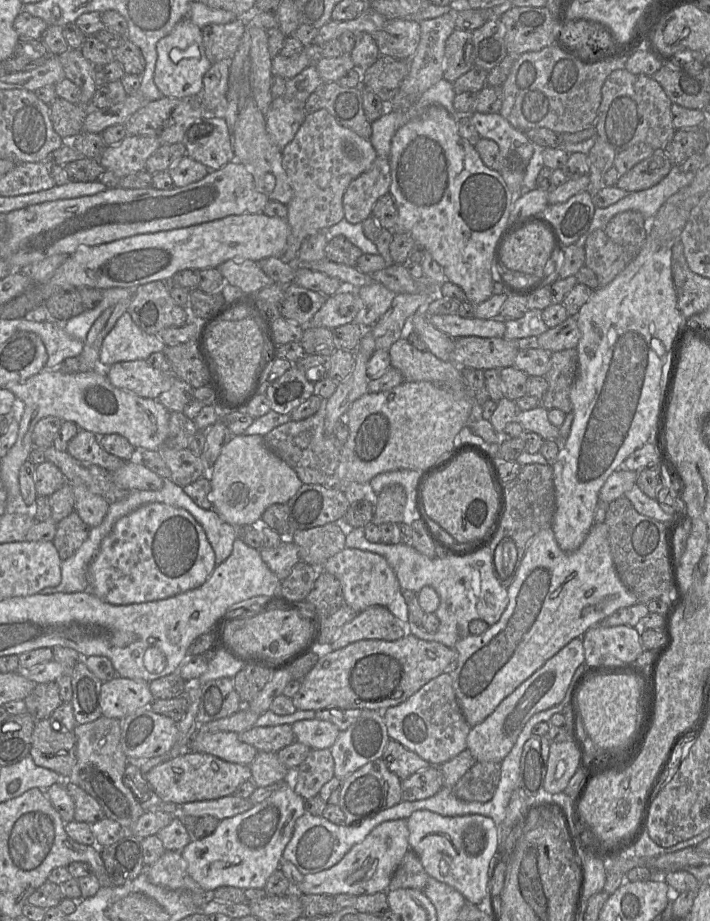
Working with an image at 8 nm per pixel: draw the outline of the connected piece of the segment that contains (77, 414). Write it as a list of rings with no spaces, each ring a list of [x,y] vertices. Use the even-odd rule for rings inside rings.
[[[44,369],[21,383],[7,385],[16,398],[24,402],[20,418],[18,437],[13,447],[1,458],[1,478],[7,491],[4,513],[15,513],[23,509],[19,487],[19,471],[29,460],[34,448],[33,431],[43,418],[53,416],[70,421],[79,429],[96,436],[118,434],[138,451],[159,450],[168,435],[170,412],[157,400],[142,398],[129,390],[119,389],[111,384],[102,369],[89,372],[63,373],[58,369]]]

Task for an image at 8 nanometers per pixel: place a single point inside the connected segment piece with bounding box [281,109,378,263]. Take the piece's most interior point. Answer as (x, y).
(324, 157)

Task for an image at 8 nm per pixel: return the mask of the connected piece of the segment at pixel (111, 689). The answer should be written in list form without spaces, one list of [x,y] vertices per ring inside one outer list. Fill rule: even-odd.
[[[116,676],[101,685],[100,707],[104,717],[121,720],[136,710],[149,707],[153,699],[148,683],[142,680]]]

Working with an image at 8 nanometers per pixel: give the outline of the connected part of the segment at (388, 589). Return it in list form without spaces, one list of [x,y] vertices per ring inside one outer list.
[[[344,548],[329,558],[319,570],[334,575],[340,581],[346,606],[357,613],[371,606],[385,607],[406,625],[408,631],[408,605],[402,594],[399,581],[384,557],[368,551]]]

